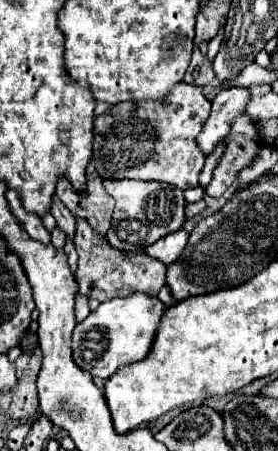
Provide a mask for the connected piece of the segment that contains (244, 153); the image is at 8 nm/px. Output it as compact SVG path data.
M242 114L232 124L232 132L228 134L228 148L218 168L214 170L212 182L206 186L206 192L214 198L222 196L230 188L234 176L252 162L258 146L260 142L256 138L256 124L246 114Z

